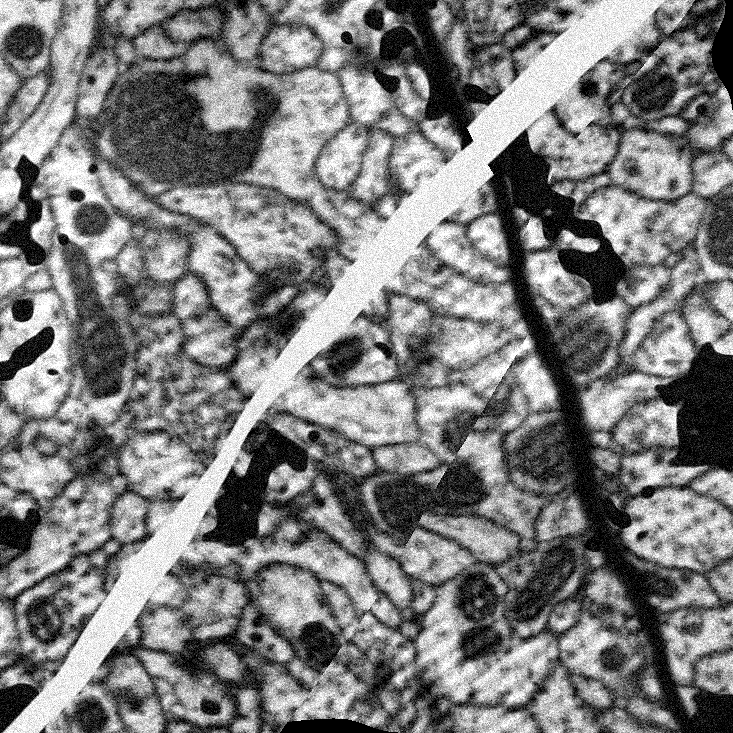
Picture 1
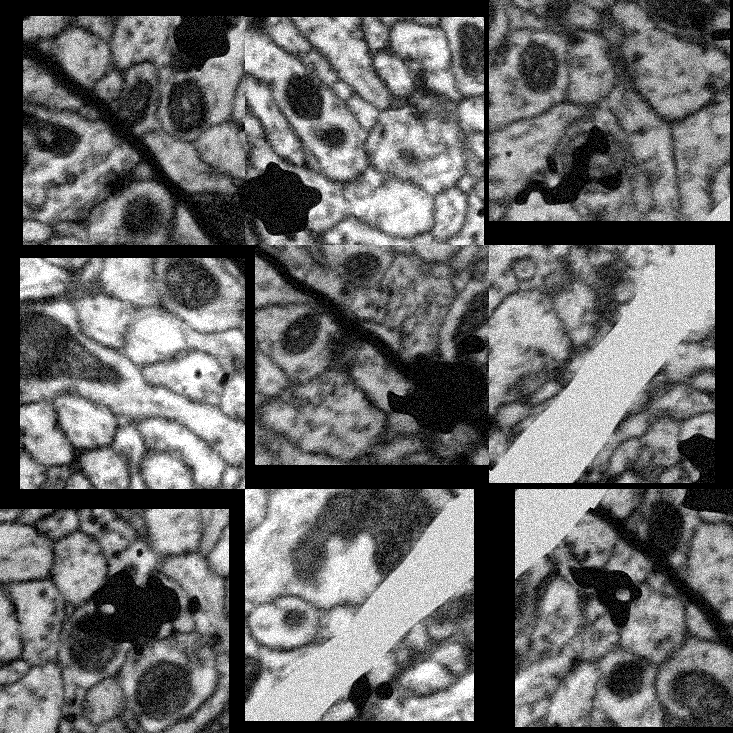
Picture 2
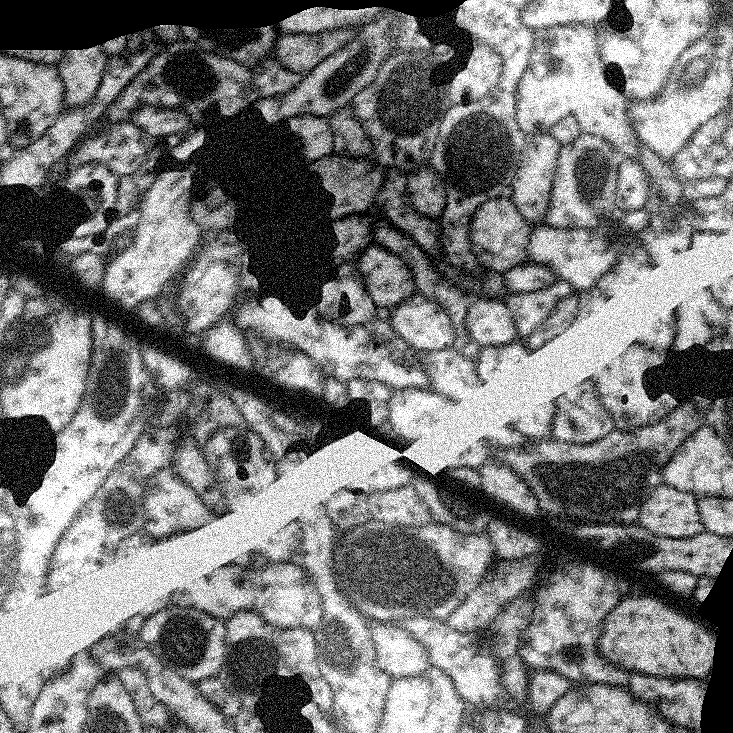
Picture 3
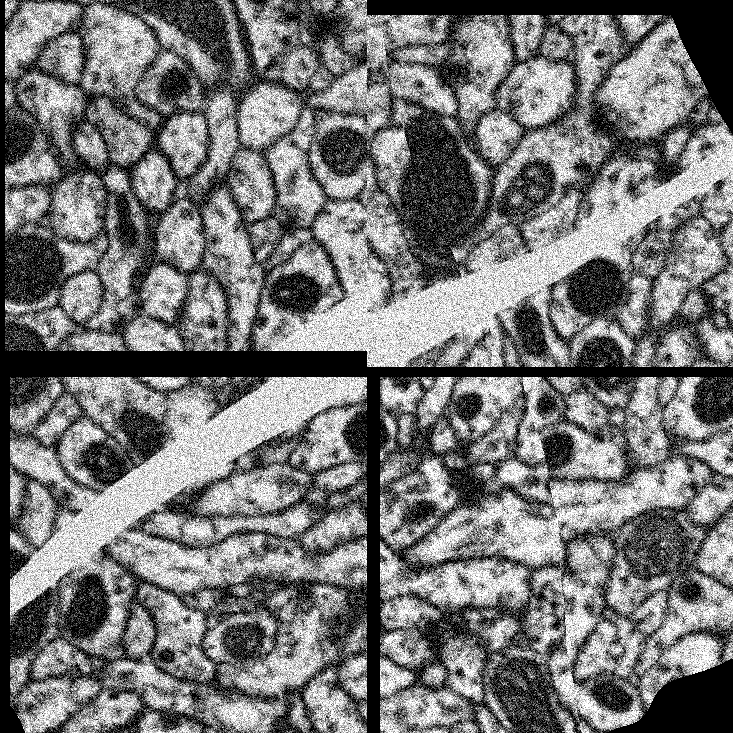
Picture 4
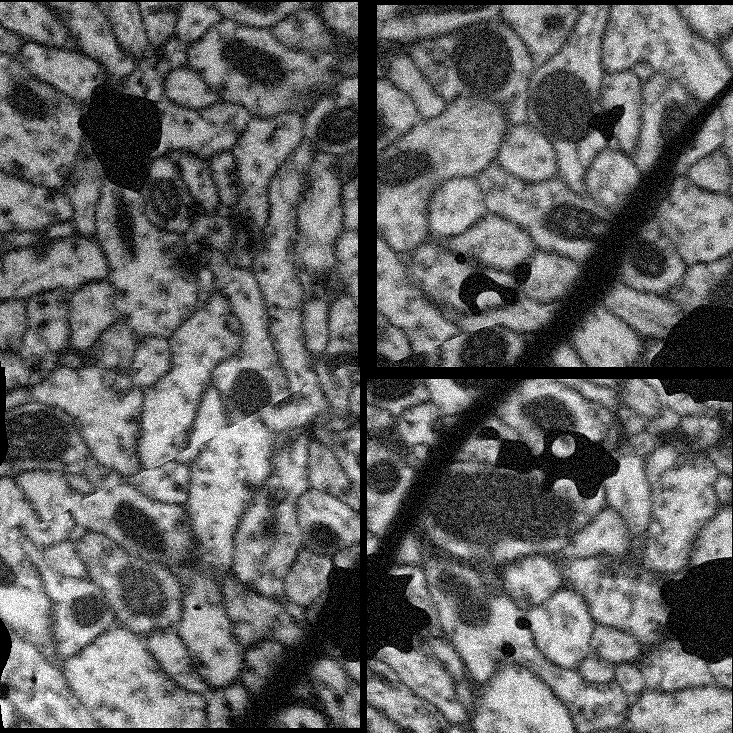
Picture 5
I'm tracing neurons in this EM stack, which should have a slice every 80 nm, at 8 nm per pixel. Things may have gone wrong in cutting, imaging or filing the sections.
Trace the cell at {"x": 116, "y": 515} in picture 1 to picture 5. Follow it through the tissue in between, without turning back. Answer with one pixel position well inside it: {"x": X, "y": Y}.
{"x": 313, "y": 572}

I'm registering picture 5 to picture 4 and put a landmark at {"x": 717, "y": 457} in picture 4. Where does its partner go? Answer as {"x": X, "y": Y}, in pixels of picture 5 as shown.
{"x": 229, "y": 693}

